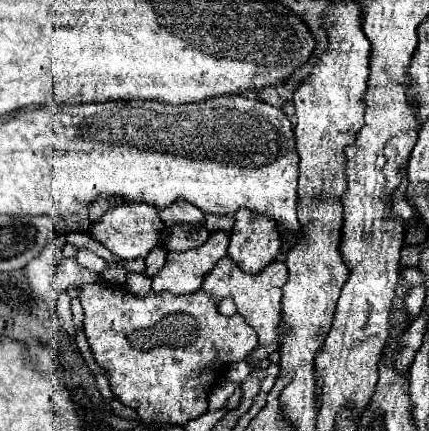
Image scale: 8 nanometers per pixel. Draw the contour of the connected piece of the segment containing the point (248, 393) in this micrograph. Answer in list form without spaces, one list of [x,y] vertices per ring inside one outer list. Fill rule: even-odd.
[[[248,378],[242,384],[242,402],[238,408],[242,408],[242,412],[246,412],[252,406],[254,396],[260,392],[260,380],[258,378]]]

